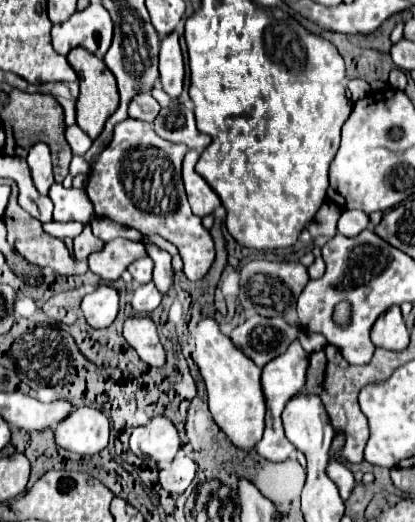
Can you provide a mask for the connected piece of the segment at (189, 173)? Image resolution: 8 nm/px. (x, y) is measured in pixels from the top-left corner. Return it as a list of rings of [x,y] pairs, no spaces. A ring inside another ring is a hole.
[[[189,150],[183,160],[183,184],[187,190],[187,198],[191,204],[191,210],[195,216],[203,218],[211,214],[221,202],[219,196],[211,190],[211,186],[195,172],[195,162],[199,154],[195,150]]]

